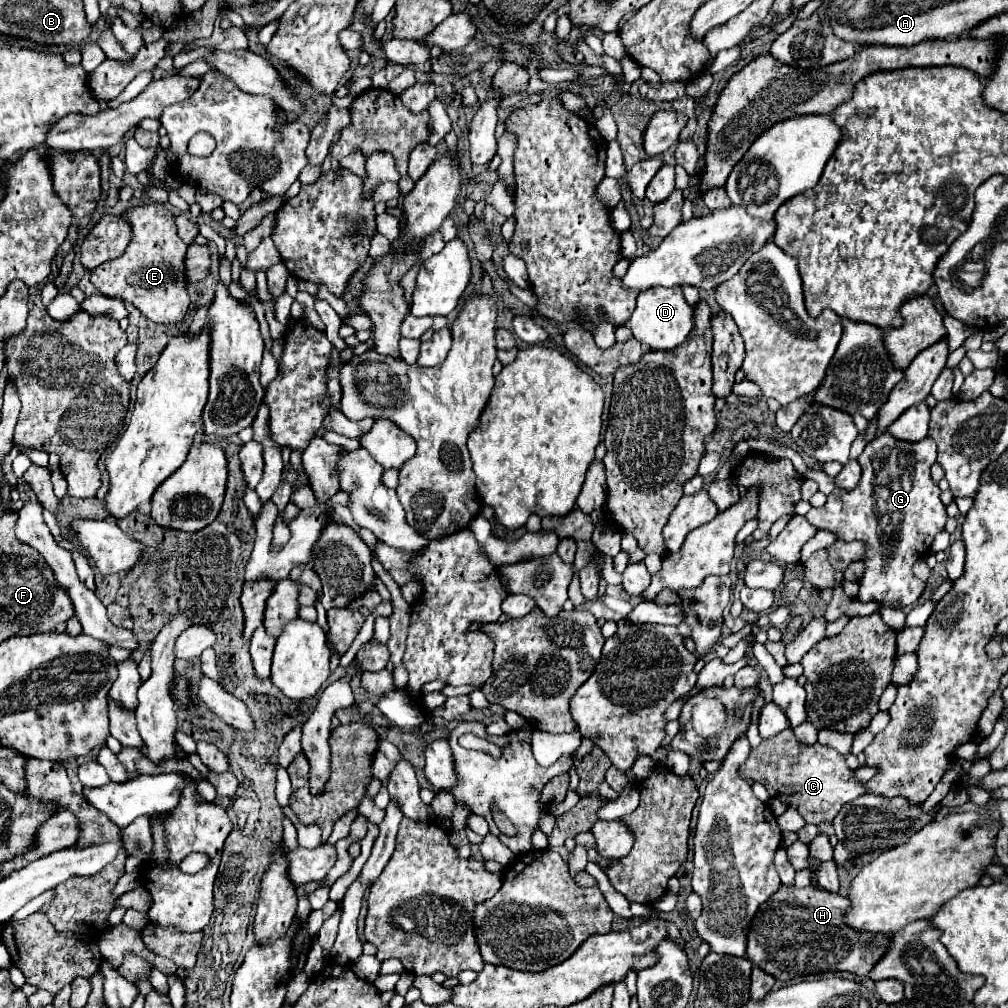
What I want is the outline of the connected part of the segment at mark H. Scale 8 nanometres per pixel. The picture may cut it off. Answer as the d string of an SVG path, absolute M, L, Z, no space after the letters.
M780 887L768 903L760 907L748 933L748 959L782 981L798 981L806 975L826 973L854 973L866 977L872 965L884 957L892 935L856 933L844 925L844 913L848 913L850 901L838 893L828 893L818 887Z

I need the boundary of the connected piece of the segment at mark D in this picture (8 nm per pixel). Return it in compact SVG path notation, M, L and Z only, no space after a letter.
M682 287L672 289L648 289L648 293L638 295L636 311L632 313L626 327L632 331L634 339L650 345L652 349L674 349L686 341L690 329L694 327L692 321L692 307L686 303L682 295Z

